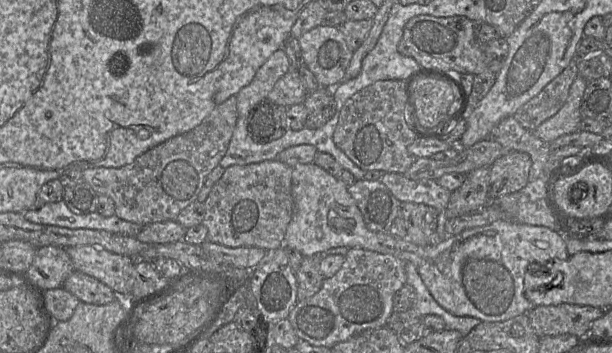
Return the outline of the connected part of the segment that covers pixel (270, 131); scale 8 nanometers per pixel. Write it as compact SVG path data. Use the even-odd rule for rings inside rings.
M268 98L255 105L247 116L247 131L252 140L265 144L281 138L288 130L287 108Z

